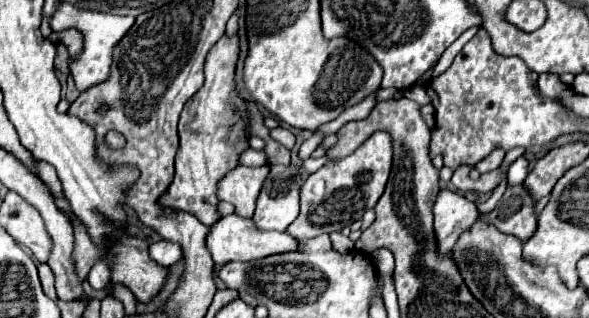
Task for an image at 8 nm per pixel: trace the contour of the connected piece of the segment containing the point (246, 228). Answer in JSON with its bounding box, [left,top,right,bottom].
[205,214,297,266]

